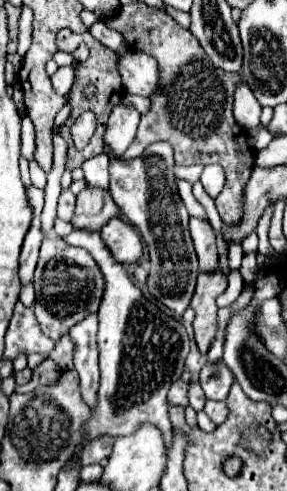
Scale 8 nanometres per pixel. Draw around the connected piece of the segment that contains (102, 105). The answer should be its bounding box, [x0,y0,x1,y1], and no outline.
[56,29,122,169]

